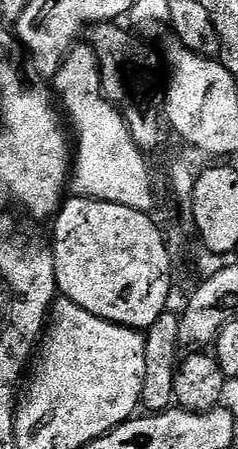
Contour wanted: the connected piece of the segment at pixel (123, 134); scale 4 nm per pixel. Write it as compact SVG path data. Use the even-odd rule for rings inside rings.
M77 43L57 71L54 84L58 97L60 92L59 100L63 112L70 118L74 141L78 146L74 153L75 192L81 197L93 197L95 201L152 211L156 205L156 193L152 190L152 173L144 158L147 157L145 150L138 148L122 115L104 97L98 55L94 55L86 43Z

